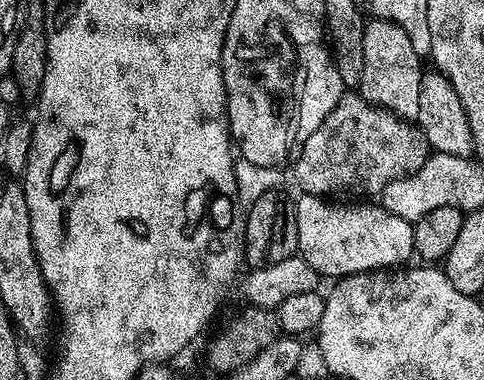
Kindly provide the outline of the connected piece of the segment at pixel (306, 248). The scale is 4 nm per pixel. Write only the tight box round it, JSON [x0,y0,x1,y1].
[293,195,415,279]

